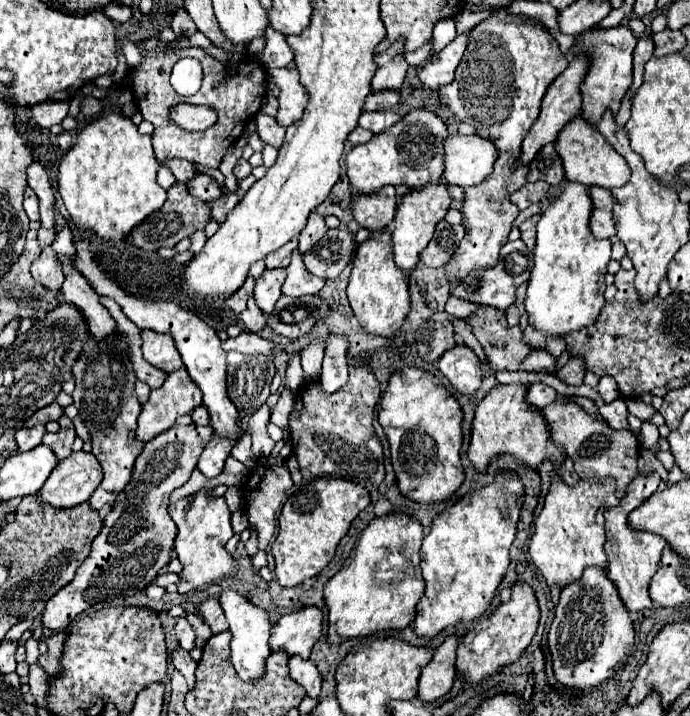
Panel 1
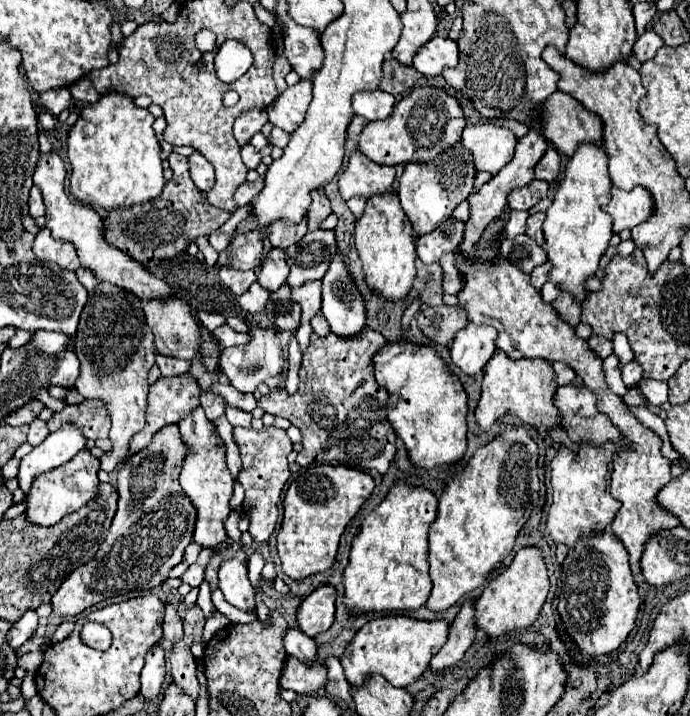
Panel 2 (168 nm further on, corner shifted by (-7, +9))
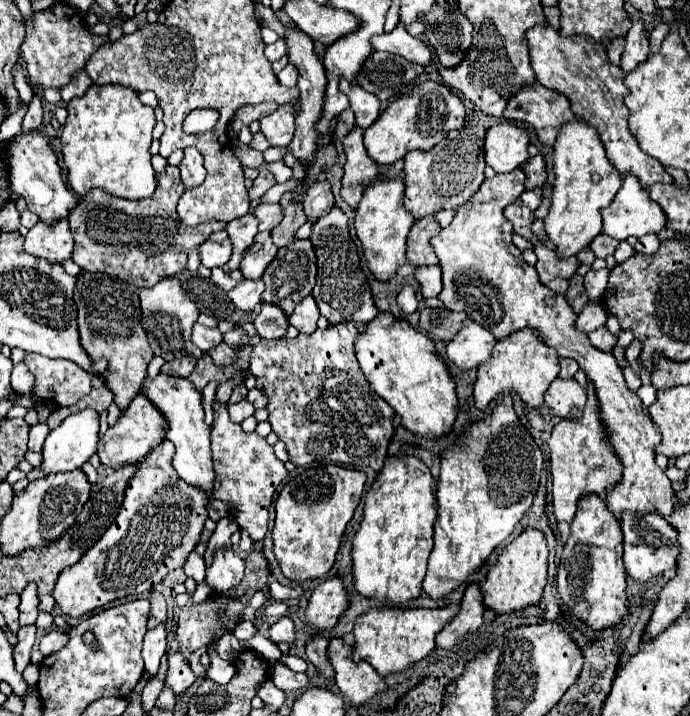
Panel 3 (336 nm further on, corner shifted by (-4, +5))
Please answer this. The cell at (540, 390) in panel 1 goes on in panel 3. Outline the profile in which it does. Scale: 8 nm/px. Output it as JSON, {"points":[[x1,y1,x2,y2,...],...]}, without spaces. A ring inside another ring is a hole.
{"points":[[568,357,566,359,560,359,560,375,558,377,572,379,576,371,578,371,578,363,574,359,568,359]]}

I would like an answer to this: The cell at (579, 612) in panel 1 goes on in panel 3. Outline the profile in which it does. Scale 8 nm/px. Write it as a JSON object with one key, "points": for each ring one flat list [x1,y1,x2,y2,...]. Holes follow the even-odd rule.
{"points":[[594,493,578,501,576,517,570,523,570,537,558,567,558,591,568,609,574,611,574,617,586,621,596,631,614,625,628,611,620,523,606,507,606,501]]}

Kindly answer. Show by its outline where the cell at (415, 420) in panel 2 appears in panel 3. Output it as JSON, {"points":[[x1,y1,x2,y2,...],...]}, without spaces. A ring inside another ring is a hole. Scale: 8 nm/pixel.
{"points":[[378,313,364,331,358,333,356,337,356,359,360,363,360,369,366,377,366,381,370,383,370,387,376,391,376,395,380,395,402,419,402,427,410,429,416,435,422,437,442,437,448,433,448,429,452,427,456,413,458,413,458,399,456,399,456,391,454,391,454,379,450,377,444,361,436,355,436,347,432,343,432,339,424,333,420,333,418,329,414,329,408,321,396,319,392,313]]}

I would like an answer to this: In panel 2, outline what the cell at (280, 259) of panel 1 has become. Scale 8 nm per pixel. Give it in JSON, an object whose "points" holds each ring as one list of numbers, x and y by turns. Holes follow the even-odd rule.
{"points":[[303,221,303,223,275,223,275,227,271,227,269,241,273,247,279,247,285,251,287,247,299,243,305,233,307,233,307,221]]}

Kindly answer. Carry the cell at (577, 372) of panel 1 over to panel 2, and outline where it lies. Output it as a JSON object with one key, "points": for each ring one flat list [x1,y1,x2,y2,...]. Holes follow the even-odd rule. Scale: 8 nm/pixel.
{"points":[[591,335,591,337,587,339,587,343,589,343,589,349,591,349,599,359,609,357,611,351,613,351,613,343,607,341,607,339,599,339,597,335]]}

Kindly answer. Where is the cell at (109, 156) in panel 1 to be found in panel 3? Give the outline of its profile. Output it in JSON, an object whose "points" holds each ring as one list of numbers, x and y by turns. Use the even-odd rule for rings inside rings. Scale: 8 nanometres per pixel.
{"points":[[114,83,92,85,82,97,74,97,66,109,68,119,60,141,64,165,68,167,68,185,78,195,100,187,124,199,152,197,156,189,156,173,150,165,154,109,142,105,136,91]]}

